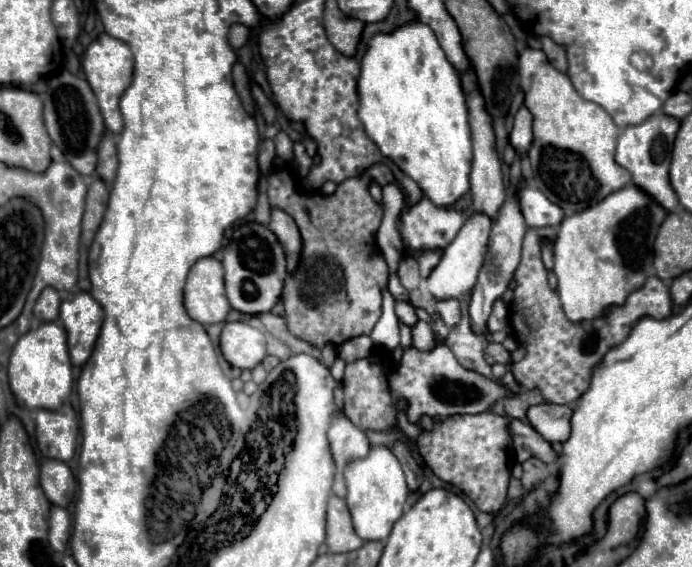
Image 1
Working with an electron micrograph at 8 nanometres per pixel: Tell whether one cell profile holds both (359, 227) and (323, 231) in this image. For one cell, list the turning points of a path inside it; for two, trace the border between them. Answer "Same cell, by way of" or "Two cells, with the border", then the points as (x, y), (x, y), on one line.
Same cell, by way of (337, 234)

